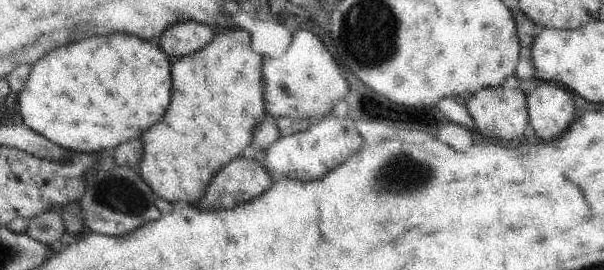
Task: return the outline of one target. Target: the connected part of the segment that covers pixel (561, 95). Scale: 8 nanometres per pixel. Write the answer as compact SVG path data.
M542 82L527 95L527 110L534 133L544 141L552 141L572 125L576 107L568 89Z

